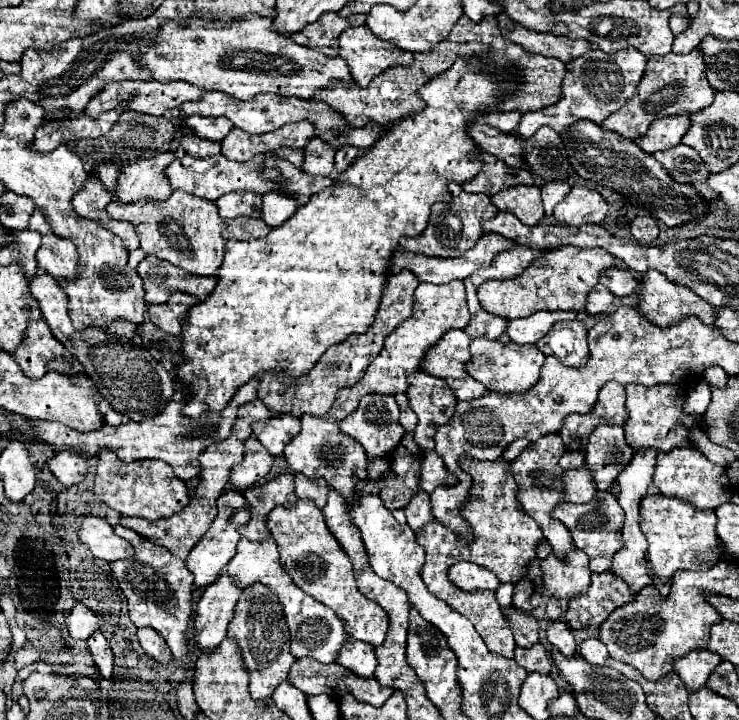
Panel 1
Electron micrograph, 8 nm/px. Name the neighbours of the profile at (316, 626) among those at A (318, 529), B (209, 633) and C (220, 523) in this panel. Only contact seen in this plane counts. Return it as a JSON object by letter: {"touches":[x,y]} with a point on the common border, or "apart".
{"A":{"touches":[305,591]},"B":{"touches":[234,578]},"C":{"touches":[233,555]}}

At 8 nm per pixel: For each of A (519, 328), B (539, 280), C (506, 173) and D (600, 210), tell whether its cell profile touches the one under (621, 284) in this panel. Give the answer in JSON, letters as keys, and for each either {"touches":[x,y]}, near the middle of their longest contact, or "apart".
{"A":"apart","B":{"touches":[604,271]},"C":"apart","D":"apart"}

